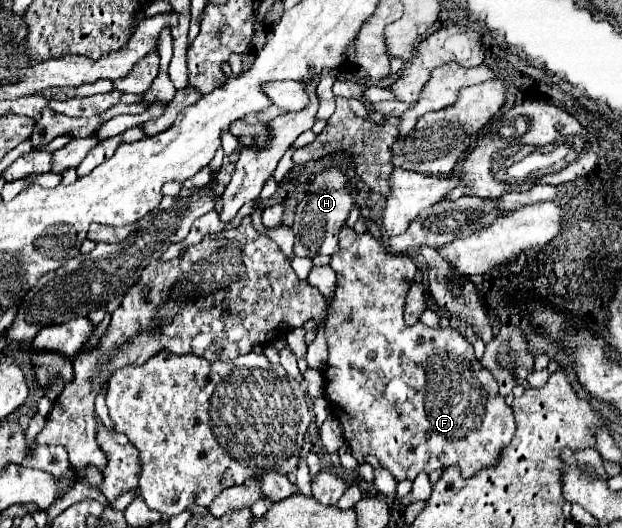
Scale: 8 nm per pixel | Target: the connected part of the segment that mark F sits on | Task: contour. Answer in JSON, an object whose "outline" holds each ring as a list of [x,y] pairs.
{"outline":[[[342,225],[340,229],[340,251],[332,255],[332,261],[330,261],[330,267],[334,269],[338,281],[336,281],[336,293],[334,293],[334,301],[330,305],[330,311],[328,311],[328,321],[326,321],[326,339],[328,339],[328,360],[324,369],[324,397],[330,401],[330,411],[332,415],[342,423],[342,429],[344,429],[344,439],[348,443],[348,447],[352,449],[352,455],[358,463],[366,463],[366,457],[372,455],[378,459],[380,467],[388,469],[396,481],[414,481],[416,475],[420,471],[424,473],[430,473],[434,469],[444,469],[444,467],[450,467],[450,465],[458,465],[460,471],[462,471],[462,477],[472,477],[476,475],[480,469],[484,467],[492,467],[498,463],[500,459],[500,453],[502,449],[510,443],[512,435],[514,435],[514,415],[512,415],[512,409],[506,405],[506,399],[500,397],[498,393],[498,383],[494,379],[492,373],[484,371],[484,367],[480,365],[480,361],[474,357],[474,347],[466,341],[466,337],[452,329],[452,327],[438,327],[438,329],[430,329],[422,323],[416,323],[412,327],[408,327],[404,323],[404,307],[406,307],[406,293],[410,289],[410,285],[414,283],[414,275],[416,275],[416,265],[410,257],[406,255],[394,255],[394,253],[388,253],[382,243],[370,235],[370,233],[360,233],[356,235],[352,227],[348,225]]]}

